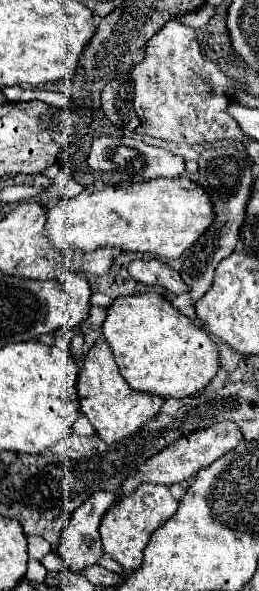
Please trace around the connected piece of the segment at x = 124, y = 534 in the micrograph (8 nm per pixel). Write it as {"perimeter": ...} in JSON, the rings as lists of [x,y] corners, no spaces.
{"perimeter":[[[140,484],[130,496],[116,502],[100,522],[100,536],[104,552],[108,552],[126,572],[134,572],[142,566],[142,550],[146,548],[152,532],[168,518],[174,516],[178,500],[172,498],[168,486]]]}

